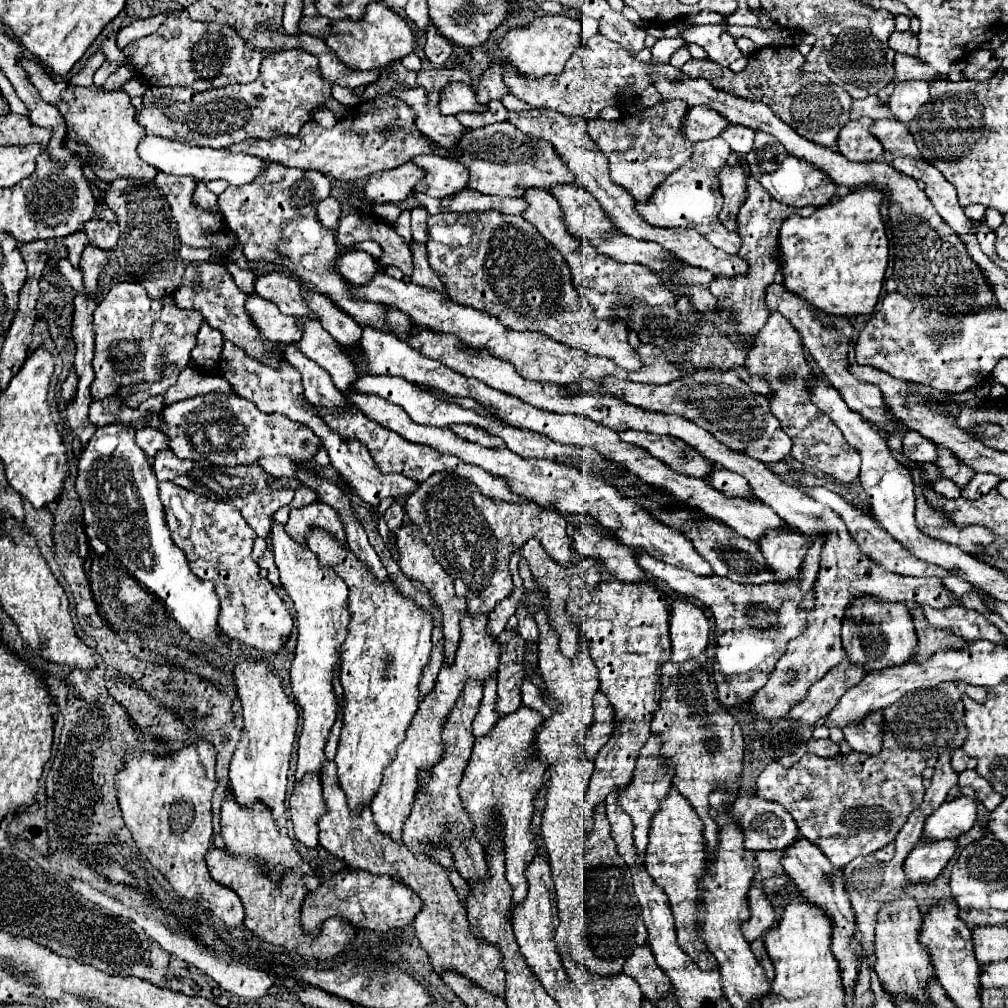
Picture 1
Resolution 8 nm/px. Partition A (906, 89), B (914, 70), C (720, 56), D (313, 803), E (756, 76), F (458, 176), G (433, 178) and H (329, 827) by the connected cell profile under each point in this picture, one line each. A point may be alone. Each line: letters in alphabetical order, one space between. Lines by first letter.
A
B
C
D
E
F G
H

